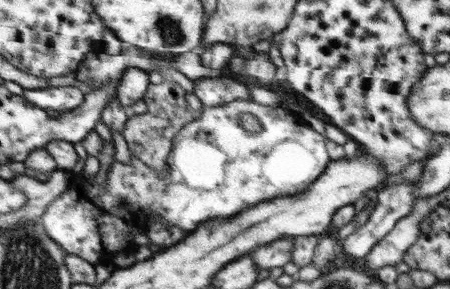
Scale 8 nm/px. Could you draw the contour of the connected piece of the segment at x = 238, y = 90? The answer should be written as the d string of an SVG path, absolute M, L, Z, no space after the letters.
M232 77L203 78L195 80L193 94L206 107L222 106L238 99L251 99L246 84Z

